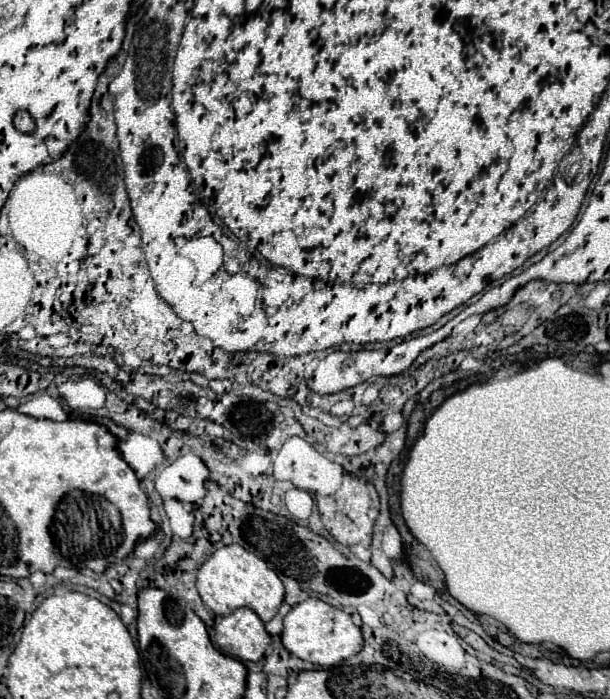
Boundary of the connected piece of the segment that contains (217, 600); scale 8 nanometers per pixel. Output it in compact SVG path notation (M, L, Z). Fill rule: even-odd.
M228 544L212 552L210 558L198 570L196 586L204 604L218 616L226 616L234 608L246 606L254 610L262 620L270 620L284 598L284 586L280 578L268 568L262 558L240 548L238 544Z

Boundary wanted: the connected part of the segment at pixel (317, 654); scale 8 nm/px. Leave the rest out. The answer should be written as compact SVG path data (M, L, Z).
M306 598L300 604L292 606L292 610L286 614L282 642L294 656L302 660L320 666L332 666L358 654L364 644L364 636L360 628L352 622L350 614L346 614L344 610L328 606L318 598Z

